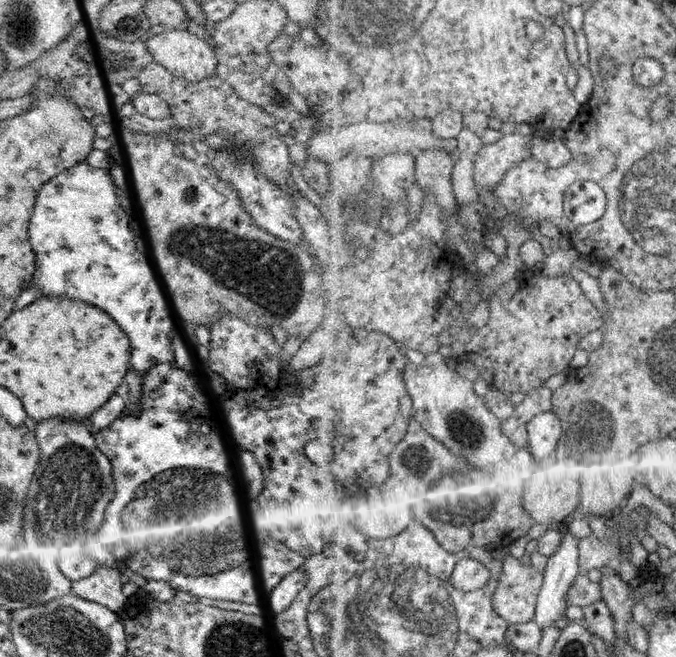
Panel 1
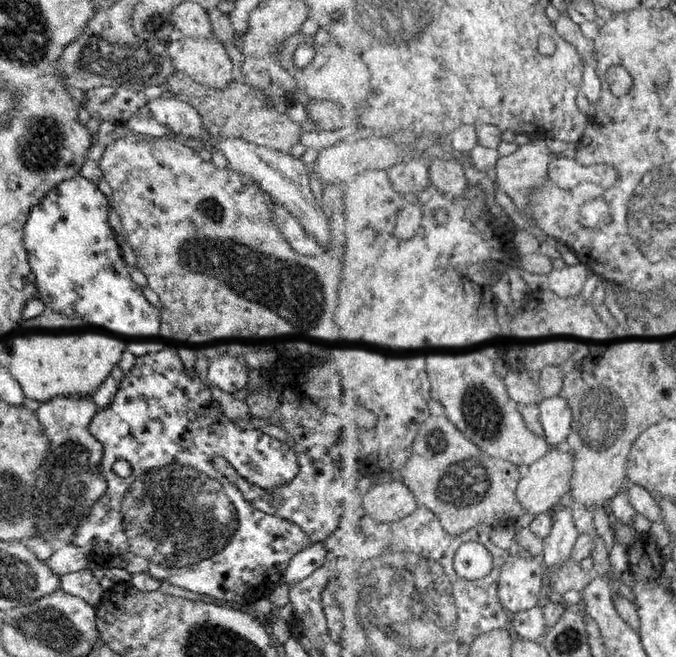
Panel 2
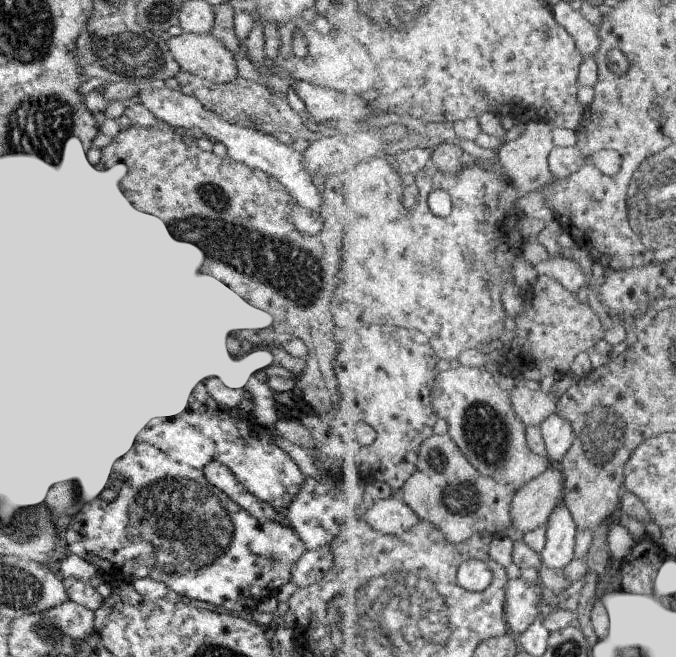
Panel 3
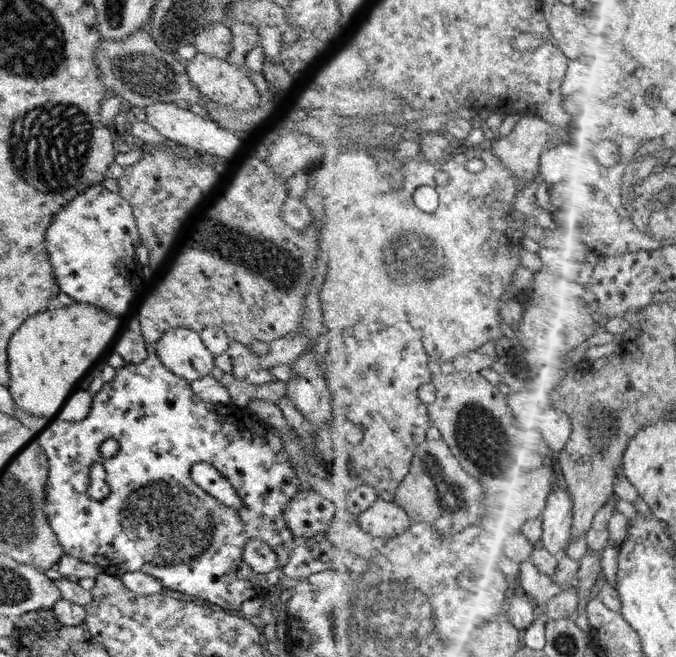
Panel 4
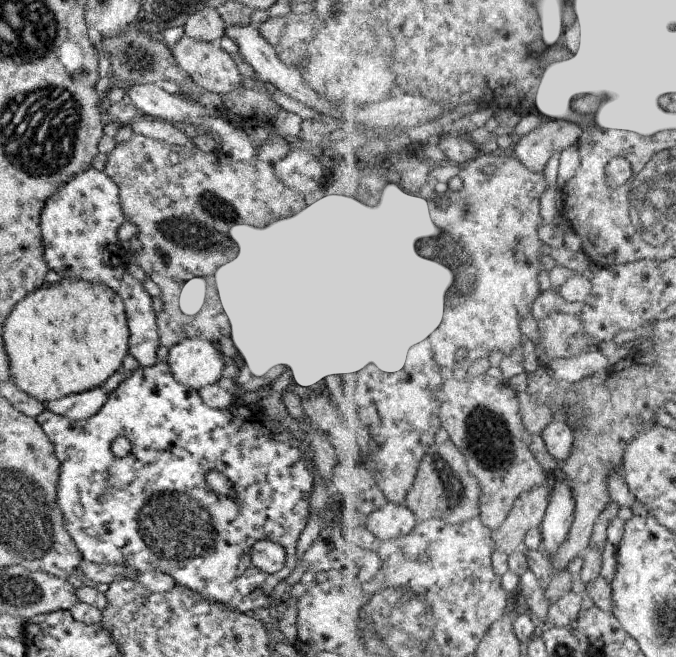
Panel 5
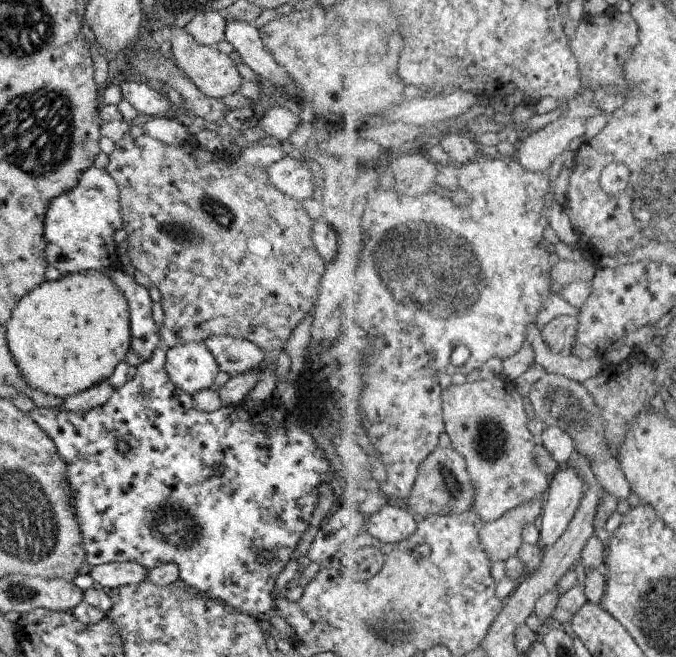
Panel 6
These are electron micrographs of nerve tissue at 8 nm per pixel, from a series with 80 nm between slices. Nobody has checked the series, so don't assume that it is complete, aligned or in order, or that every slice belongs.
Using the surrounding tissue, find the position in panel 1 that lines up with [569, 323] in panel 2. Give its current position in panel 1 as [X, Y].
[557, 311]

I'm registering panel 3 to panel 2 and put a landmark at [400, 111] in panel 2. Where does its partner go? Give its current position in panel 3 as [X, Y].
[399, 99]

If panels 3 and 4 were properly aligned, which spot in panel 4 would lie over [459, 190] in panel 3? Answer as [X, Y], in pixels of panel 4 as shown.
[445, 186]

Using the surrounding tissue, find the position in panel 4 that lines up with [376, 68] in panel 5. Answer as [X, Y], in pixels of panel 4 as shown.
[355, 57]

